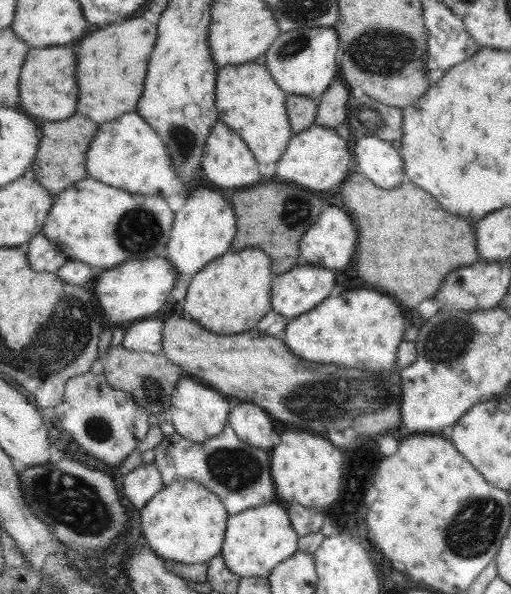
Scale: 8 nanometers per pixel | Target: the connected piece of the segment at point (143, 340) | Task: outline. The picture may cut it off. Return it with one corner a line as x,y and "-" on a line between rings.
150,316
127,326
122,346
129,351
148,351
161,354
165,321

